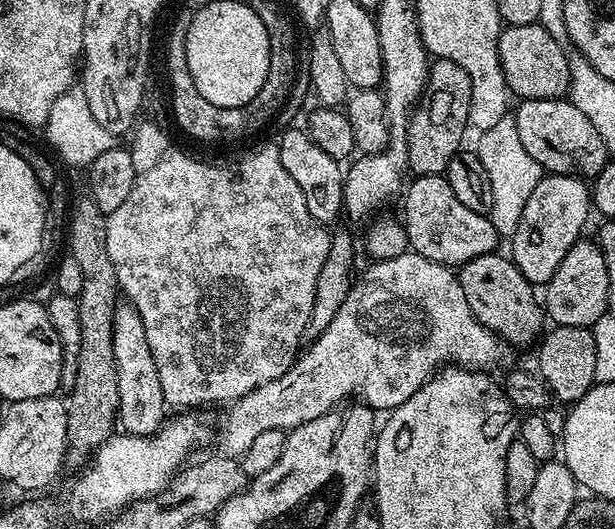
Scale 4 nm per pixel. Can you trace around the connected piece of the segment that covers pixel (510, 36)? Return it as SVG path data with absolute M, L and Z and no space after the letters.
M538 22L533 24L504 25L499 31L497 52L505 84L516 99L561 98L571 88L571 58L563 51L564 43L554 38Z

